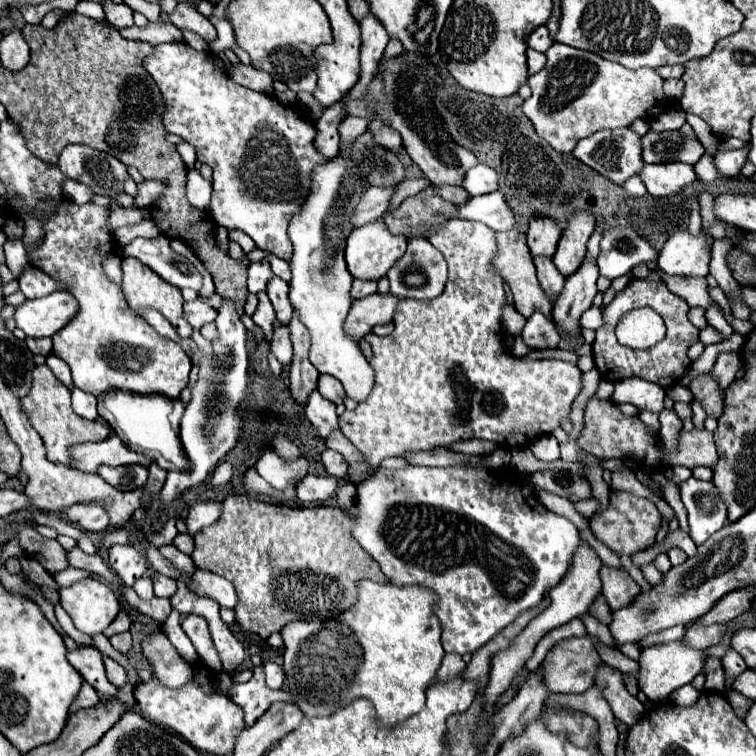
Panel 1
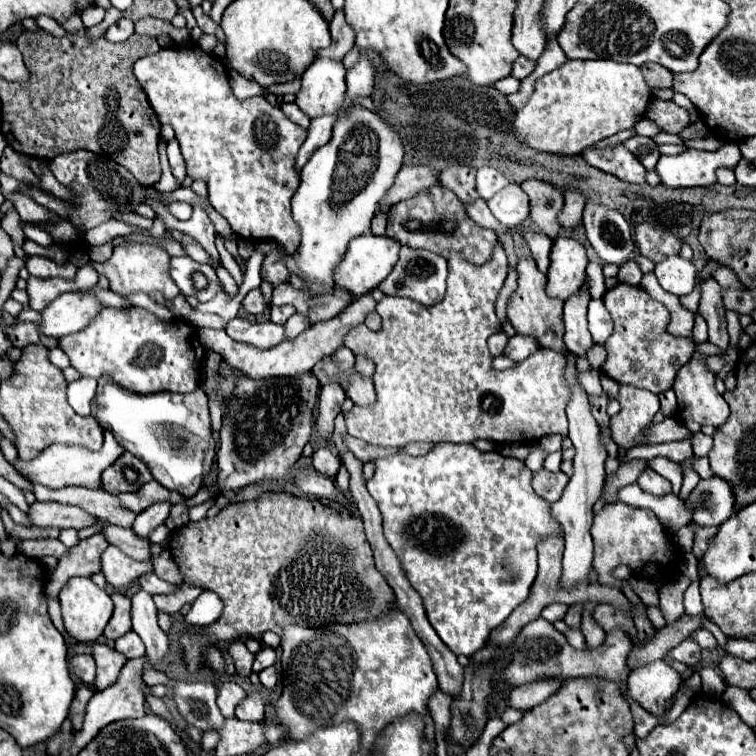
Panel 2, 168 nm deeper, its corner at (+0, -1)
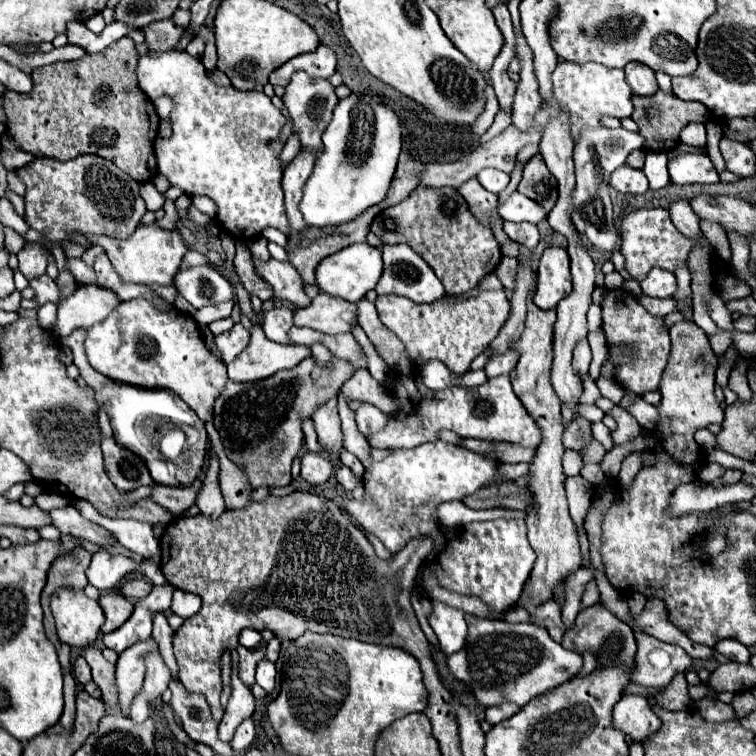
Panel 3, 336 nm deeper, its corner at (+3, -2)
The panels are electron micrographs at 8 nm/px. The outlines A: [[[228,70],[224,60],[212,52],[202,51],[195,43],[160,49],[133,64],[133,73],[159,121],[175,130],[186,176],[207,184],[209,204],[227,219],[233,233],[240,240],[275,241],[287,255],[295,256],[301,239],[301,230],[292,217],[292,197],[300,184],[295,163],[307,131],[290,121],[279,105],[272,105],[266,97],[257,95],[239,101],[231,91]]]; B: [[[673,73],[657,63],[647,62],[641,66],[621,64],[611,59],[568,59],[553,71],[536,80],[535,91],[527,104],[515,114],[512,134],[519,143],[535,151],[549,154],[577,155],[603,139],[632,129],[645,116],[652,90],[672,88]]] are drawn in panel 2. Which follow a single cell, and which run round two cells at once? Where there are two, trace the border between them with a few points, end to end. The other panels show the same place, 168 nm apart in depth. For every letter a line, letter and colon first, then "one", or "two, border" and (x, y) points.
A: one
B: two, border (640, 66), (642, 78), (652, 89)

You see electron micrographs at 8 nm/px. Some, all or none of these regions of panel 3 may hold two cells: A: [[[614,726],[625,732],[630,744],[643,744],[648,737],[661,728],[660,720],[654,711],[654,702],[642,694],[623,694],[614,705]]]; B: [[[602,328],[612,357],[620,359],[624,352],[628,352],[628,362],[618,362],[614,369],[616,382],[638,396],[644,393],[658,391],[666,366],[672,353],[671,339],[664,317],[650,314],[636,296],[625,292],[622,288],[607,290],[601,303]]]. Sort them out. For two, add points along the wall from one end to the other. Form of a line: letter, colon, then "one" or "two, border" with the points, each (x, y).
A: one
B: one

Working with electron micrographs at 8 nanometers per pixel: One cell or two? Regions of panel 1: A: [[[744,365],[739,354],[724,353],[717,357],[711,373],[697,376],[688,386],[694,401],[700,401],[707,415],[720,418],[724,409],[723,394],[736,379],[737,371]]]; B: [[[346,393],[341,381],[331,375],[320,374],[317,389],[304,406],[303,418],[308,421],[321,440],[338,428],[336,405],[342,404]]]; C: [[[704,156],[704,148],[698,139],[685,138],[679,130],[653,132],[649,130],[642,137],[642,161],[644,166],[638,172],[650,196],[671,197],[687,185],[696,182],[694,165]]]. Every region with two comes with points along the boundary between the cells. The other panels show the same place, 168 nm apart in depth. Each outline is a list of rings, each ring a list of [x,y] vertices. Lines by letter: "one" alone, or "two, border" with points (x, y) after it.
A: two, border (710, 373), (717, 384), (722, 394)
B: two, border (317, 389), (326, 398), (335, 405)
C: two, border (644, 163), (681, 161), (693, 165)

